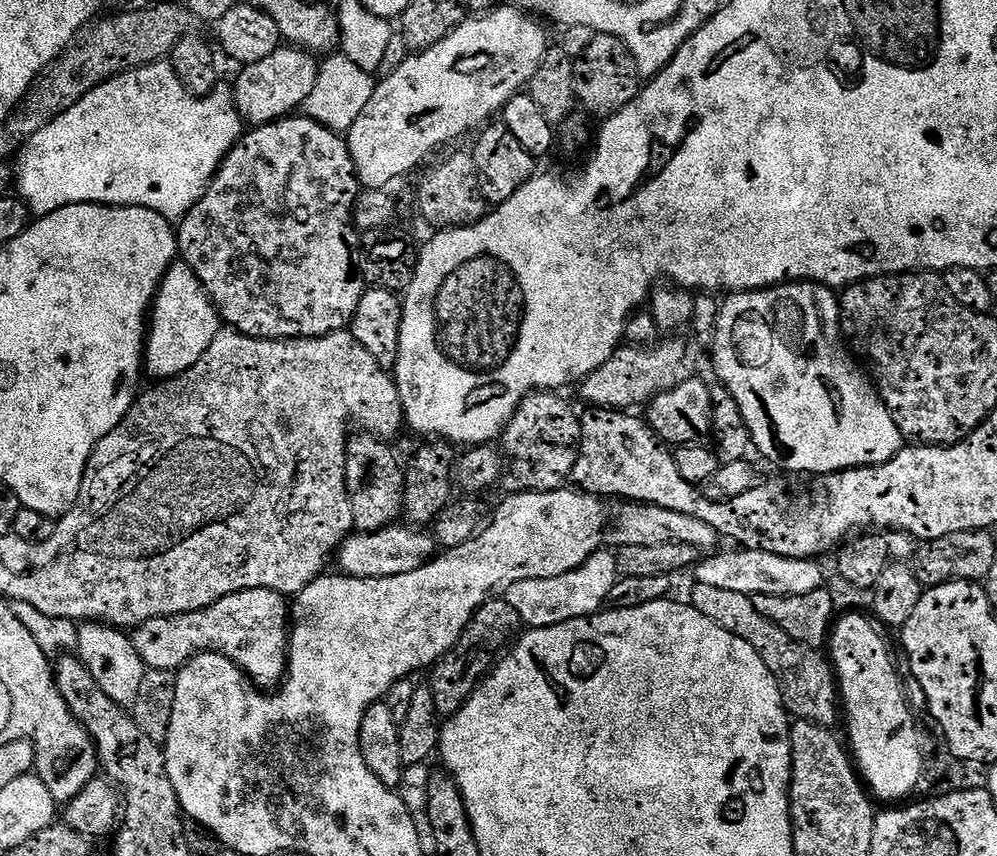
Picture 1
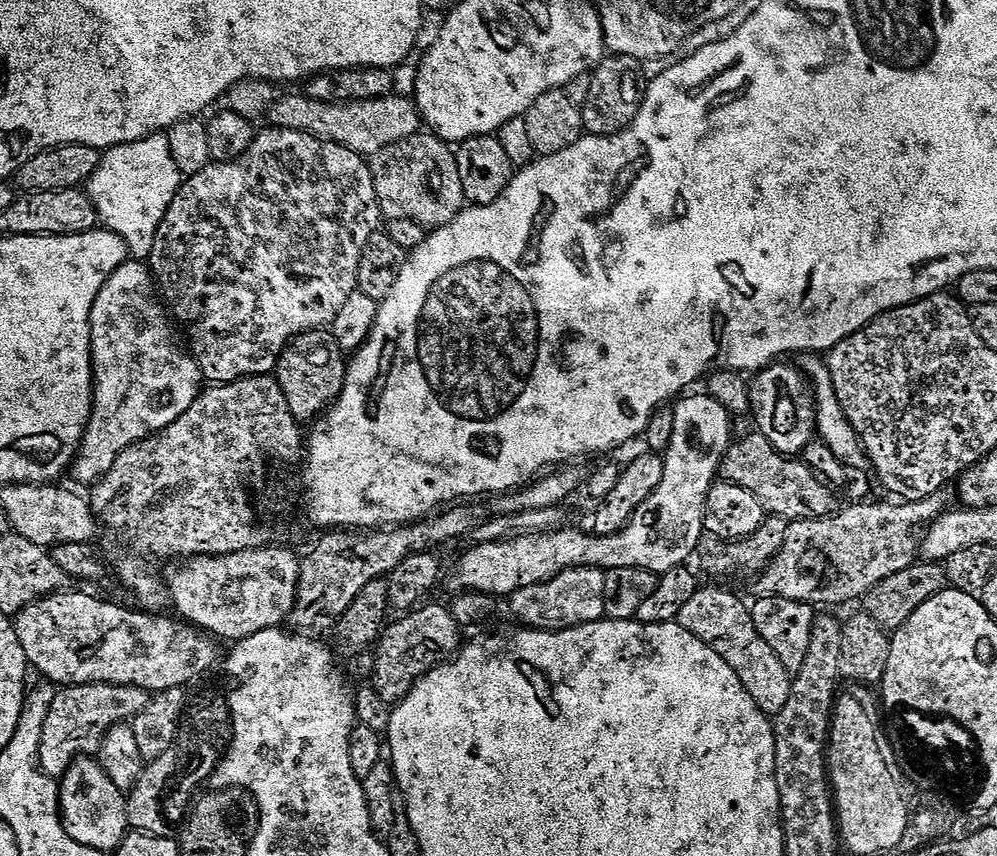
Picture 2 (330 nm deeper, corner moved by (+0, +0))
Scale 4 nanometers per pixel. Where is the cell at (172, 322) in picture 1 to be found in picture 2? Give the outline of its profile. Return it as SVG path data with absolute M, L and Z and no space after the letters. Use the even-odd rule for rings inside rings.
M129 258L129 259L125 260L124 264L115 268L114 271L110 274L110 278L108 279L108 281L106 281L104 283L104 285L102 286L102 290L98 294L98 298L96 299L96 305L93 306L93 308L92 308L92 323L91 323L91 325L92 325L92 362L94 365L94 403L90 409L90 415L88 417L88 425L86 426L86 430L84 431L84 437L82 438L82 442L80 443L80 447L79 447L79 449L78 449L78 451L77 451L77 453L70 465L70 476L71 476L71 472L72 472L73 478L76 479L77 482L80 484L88 484L87 486L95 485L96 481L103 478L103 476L105 476L105 474L110 470L110 466L112 466L114 464L117 457L119 457L121 455L121 453L123 453L125 451L125 449L129 448L130 445L135 444L136 441L138 441L138 440L145 439L145 437L147 437L149 434L155 433L157 430L159 430L161 428L167 428L168 425L173 424L175 422L175 420L177 420L177 418L180 417L180 415L182 414L182 412L184 410L185 405L188 404L188 402L190 400L190 392L187 392L186 389L180 388L176 392L176 380L178 383L184 384L187 382L187 380L196 380L200 376L199 362L196 361L195 358L192 357L191 354L188 353L187 350L184 349L183 346L180 345L178 341L176 341L176 336L174 333L172 333L173 321L170 319L170 316L169 316L170 321L168 321L168 316L166 313L164 313L163 306L160 305L158 301L156 301L156 296L158 297L158 288L157 288L157 285L154 283L154 276L153 276L153 273L150 271L149 265L147 268L147 266L144 265L142 261L135 260L135 258Z

